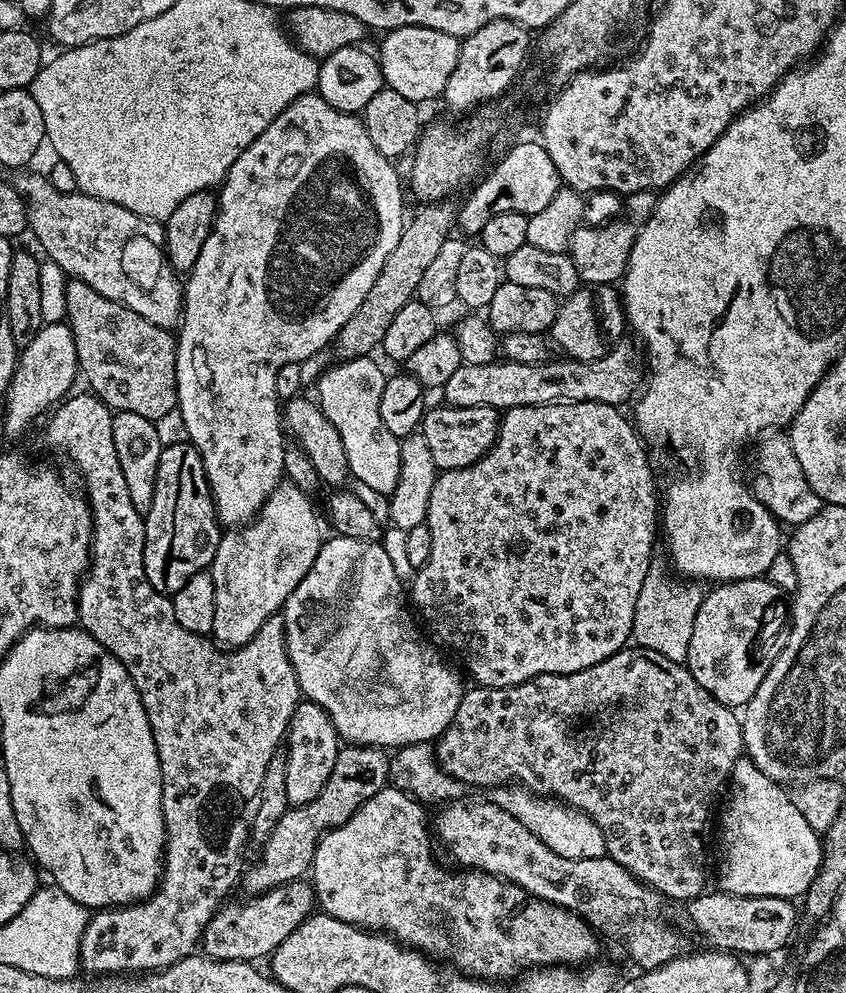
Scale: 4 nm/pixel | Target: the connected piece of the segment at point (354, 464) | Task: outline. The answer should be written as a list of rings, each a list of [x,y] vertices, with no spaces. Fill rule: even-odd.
[[[371,355],[359,356],[353,360],[336,362],[320,376],[316,384],[315,399],[320,405],[322,414],[334,422],[334,430],[338,430],[344,439],[348,470],[355,482],[364,482],[379,494],[391,497],[398,486],[398,478],[402,470],[401,437],[390,434],[382,422],[380,399],[384,389],[386,372],[372,361]]]

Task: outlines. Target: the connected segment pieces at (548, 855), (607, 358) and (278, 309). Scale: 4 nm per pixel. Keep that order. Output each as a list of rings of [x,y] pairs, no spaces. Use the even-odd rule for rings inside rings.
[[[468,799],[449,800],[441,807],[444,809],[434,816],[435,839],[439,843],[440,840],[444,843],[445,850],[460,863],[457,865],[461,869],[489,872],[491,876],[509,880],[510,883],[525,888],[529,896],[537,900],[546,900],[584,917],[601,933],[609,932],[612,936],[624,936],[625,942],[628,943],[628,952],[632,955],[633,962],[637,964],[637,969],[657,968],[676,959],[685,951],[683,938],[660,917],[660,903],[662,903],[660,893],[643,884],[641,880],[635,880],[625,868],[618,866],[618,862],[608,859],[607,855],[581,860],[562,858],[562,854],[554,854],[554,850],[550,850],[546,842],[530,834],[530,830],[526,830],[526,826],[522,826],[522,822],[514,818],[514,814],[506,814],[506,810],[502,810],[491,799]]]
[[[620,342],[600,360],[592,361],[551,358],[544,364],[526,365],[504,358],[488,365],[461,363],[460,368],[454,370],[450,382],[443,386],[443,403],[449,408],[486,406],[497,410],[574,402],[602,402],[624,406],[628,399],[631,401],[637,395],[646,376],[645,357],[638,351],[637,345],[633,344]]]
[[[309,94],[309,95],[307,95],[307,96],[300,96],[300,97],[298,97],[298,98],[297,98],[297,100],[295,100],[295,101],[294,101],[294,102],[292,102],[292,103],[291,103],[291,104],[290,104],[290,106],[286,106],[286,110],[282,110],[282,114],[278,114],[278,118],[274,118],[274,122],[270,122],[270,126],[266,126],[266,130],[265,130],[265,131],[264,131],[264,132],[263,132],[263,133],[262,133],[262,134],[261,134],[261,136],[259,136],[259,137],[258,137],[258,139],[256,139],[256,141],[255,141],[255,142],[254,142],[254,143],[252,143],[252,144],[251,144],[251,145],[250,145],[250,146],[246,146],[246,150],[245,150],[245,151],[244,151],[244,152],[243,152],[243,154],[242,154],[242,155],[240,155],[240,157],[239,157],[239,158],[237,158],[237,159],[236,159],[236,161],[235,161],[235,162],[234,162],[234,166],[230,166],[230,170],[229,170],[229,171],[228,171],[228,174],[227,174],[227,176],[225,176],[225,177],[224,177],[224,179],[223,179],[223,181],[222,181],[222,187],[221,187],[221,188],[220,188],[220,189],[219,189],[219,192],[218,192],[218,207],[217,207],[217,210],[216,210],[216,219],[215,219],[215,220],[213,220],[213,222],[212,222],[212,229],[211,229],[211,230],[210,230],[210,234],[209,234],[209,235],[208,235],[208,237],[207,237],[207,238],[206,238],[206,242],[205,242],[205,243],[204,243],[204,245],[203,245],[203,246],[202,246],[202,250],[201,250],[201,251],[200,251],[200,253],[199,253],[199,254],[198,254],[198,258],[197,258],[197,259],[196,259],[196,261],[195,261],[195,262],[194,262],[194,266],[193,266],[193,267],[192,267],[192,271],[191,271],[191,272],[189,272],[189,273],[187,273],[187,276],[186,276],[186,283],[185,283],[185,284],[184,284],[184,285],[183,285],[183,289],[184,289],[184,314],[183,314],[183,317],[182,317],[182,323],[181,323],[181,325],[180,325],[180,327],[179,327],[179,329],[178,329],[178,339],[177,339],[177,341],[176,341],[176,403],[177,403],[177,405],[178,405],[178,411],[179,411],[179,412],[180,412],[180,413],[181,413],[181,414],[182,414],[182,418],[183,418],[183,419],[184,419],[184,421],[185,421],[185,422],[186,422],[186,428],[187,428],[187,430],[188,430],[188,439],[189,439],[189,441],[190,441],[190,442],[191,442],[191,443],[192,443],[192,444],[193,444],[193,446],[195,446],[195,448],[196,448],[196,449],[198,449],[198,451],[200,451],[200,453],[201,453],[201,454],[202,454],[202,462],[203,462],[203,463],[204,463],[204,469],[205,469],[205,470],[206,470],[206,476],[207,476],[207,478],[208,478],[208,485],[209,485],[209,486],[210,486],[210,488],[211,488],[211,490],[212,490],[212,500],[213,500],[213,502],[215,502],[215,503],[216,503],[216,516],[217,516],[217,517],[219,517],[219,519],[220,519],[220,522],[221,522],[221,525],[224,525],[224,526],[243,526],[243,525],[245,525],[245,524],[251,524],[251,523],[252,523],[252,521],[253,521],[253,520],[255,520],[255,518],[256,518],[256,515],[257,515],[257,514],[259,514],[259,512],[260,512],[260,511],[261,511],[261,510],[262,510],[262,506],[263,506],[263,505],[264,505],[264,503],[265,503],[265,502],[266,502],[266,498],[270,498],[270,494],[271,494],[271,493],[272,493],[272,491],[274,491],[274,489],[275,489],[275,488],[277,488],[277,487],[278,487],[278,485],[280,485],[280,484],[281,484],[281,482],[282,482],[282,477],[283,477],[283,476],[284,476],[284,449],[285,449],[285,447],[286,447],[286,439],[285,439],[285,440],[284,440],[284,436],[285,436],[285,437],[286,437],[286,429],[285,429],[285,427],[284,427],[284,425],[283,425],[283,423],[282,423],[282,401],[281,401],[281,399],[280,399],[280,397],[279,397],[279,396],[277,396],[277,394],[276,394],[276,383],[277,383],[277,382],[278,382],[278,370],[282,370],[282,366],[286,366],[286,365],[287,365],[287,364],[300,364],[300,363],[301,363],[301,362],[305,362],[305,361],[304,361],[304,360],[308,360],[308,359],[310,359],[310,358],[311,358],[311,356],[312,356],[312,355],[314,355],[314,354],[315,354],[315,352],[320,352],[320,351],[322,351],[322,350],[323,350],[323,348],[324,348],[324,347],[326,347],[326,346],[327,346],[327,344],[328,344],[328,347],[329,347],[329,345],[331,345],[331,344],[332,344],[332,343],[333,343],[333,341],[335,341],[335,339],[336,339],[336,336],[337,336],[337,334],[338,334],[338,333],[339,333],[339,332],[340,332],[340,331],[341,331],[341,330],[342,330],[342,326],[346,326],[346,322],[347,322],[347,321],[348,321],[348,320],[349,320],[349,319],[350,319],[350,318],[351,318],[351,317],[352,317],[352,316],[353,316],[353,314],[354,314],[354,313],[356,313],[356,311],[357,311],[357,310],[358,310],[358,306],[362,306],[362,302],[363,302],[363,301],[364,301],[364,299],[365,299],[365,298],[366,298],[366,294],[370,294],[370,286],[374,286],[374,278],[378,278],[378,274],[379,274],[379,273],[380,273],[380,271],[381,271],[381,270],[382,270],[382,266],[383,266],[383,265],[384,265],[384,263],[385,263],[385,262],[386,262],[386,258],[390,258],[390,254],[391,254],[391,253],[392,253],[392,251],[393,251],[393,250],[394,250],[394,246],[398,246],[398,242],[399,242],[399,241],[400,241],[400,236],[401,236],[401,234],[403,234],[403,233],[404,233],[404,226],[405,226],[405,223],[406,223],[406,215],[405,215],[405,216],[404,216],[404,190],[405,190],[405,194],[406,194],[406,188],[405,188],[405,185],[404,185],[404,188],[403,188],[403,186],[402,186],[402,185],[400,185],[400,183],[402,183],[402,177],[401,177],[401,176],[400,176],[400,175],[399,175],[399,174],[398,174],[398,173],[396,173],[396,172],[395,172],[395,166],[394,166],[394,164],[393,164],[393,161],[392,161],[392,160],[391,160],[391,159],[389,159],[389,157],[387,157],[387,156],[384,156],[384,155],[382,155],[382,153],[381,153],[381,152],[380,152],[380,151],[379,151],[379,150],[378,150],[378,146],[376,146],[376,145],[375,145],[375,144],[374,144],[374,142],[373,142],[373,141],[372,141],[372,138],[371,138],[371,134],[370,134],[370,133],[369,133],[369,132],[368,132],[368,130],[367,130],[367,126],[366,126],[366,125],[365,125],[365,124],[364,124],[364,122],[363,122],[363,119],[361,119],[361,117],[360,117],[360,116],[359,116],[359,115],[356,115],[356,116],[351,116],[351,114],[350,114],[350,113],[351,113],[351,111],[348,111],[348,110],[345,110],[345,109],[343,109],[343,108],[335,108],[335,107],[334,107],[334,106],[330,106],[330,102],[326,102],[326,101],[325,101],[325,100],[324,100],[324,98],[323,98],[323,95],[320,95],[320,94]]]

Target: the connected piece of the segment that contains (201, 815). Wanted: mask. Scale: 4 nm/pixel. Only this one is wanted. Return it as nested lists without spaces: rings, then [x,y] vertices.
[[[77,391],[69,395],[51,413],[52,421],[48,424],[46,436],[48,444],[56,452],[69,456],[76,463],[80,476],[84,479],[83,491],[89,508],[92,510],[92,563],[80,582],[80,615],[78,617],[79,627],[97,640],[114,658],[122,662],[122,666],[130,674],[138,694],[142,698],[142,706],[146,710],[146,718],[150,722],[150,730],[154,734],[154,746],[158,750],[158,762],[162,770],[162,814],[164,815],[164,875],[160,883],[156,885],[156,891],[147,900],[139,904],[126,904],[113,906],[103,910],[96,910],[89,915],[88,925],[85,926],[85,934],[81,938],[80,963],[83,971],[93,977],[98,976],[124,976],[125,974],[151,974],[160,971],[162,968],[169,968],[174,962],[193,955],[201,943],[206,926],[212,921],[215,912],[219,912],[222,905],[229,899],[228,891],[237,887],[242,876],[240,855],[244,852],[244,843],[250,840],[250,829],[253,819],[253,805],[257,803],[260,795],[260,787],[266,775],[266,768],[270,760],[281,747],[282,741],[288,735],[288,723],[294,714],[294,710],[302,703],[302,693],[298,686],[298,678],[294,666],[288,657],[286,648],[286,634],[284,633],[284,617],[277,614],[262,622],[258,634],[250,638],[241,648],[225,650],[217,645],[215,639],[207,635],[186,630],[174,618],[174,606],[171,599],[164,593],[154,590],[146,578],[146,566],[144,565],[144,516],[130,502],[130,490],[126,490],[126,477],[122,475],[122,465],[118,463],[118,450],[114,450],[114,415],[113,409],[109,408],[99,396],[91,391]]]

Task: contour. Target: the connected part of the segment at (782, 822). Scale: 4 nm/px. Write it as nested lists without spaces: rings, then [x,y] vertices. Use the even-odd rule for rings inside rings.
[[[741,758],[734,762],[732,767],[732,775],[730,777],[730,787],[727,789],[728,801],[724,804],[724,809],[720,812],[720,884],[719,891],[728,892],[731,896],[787,896],[795,897],[795,892],[805,890],[810,886],[810,882],[814,882],[814,874],[818,874],[820,869],[820,849],[822,847],[821,837],[810,826],[810,822],[806,822],[806,818],[802,818],[798,806],[795,804],[793,797],[788,796],[781,785],[776,784],[770,778],[766,778],[766,774],[762,774],[762,770],[758,770],[758,766],[754,766],[754,762],[747,758]]]

